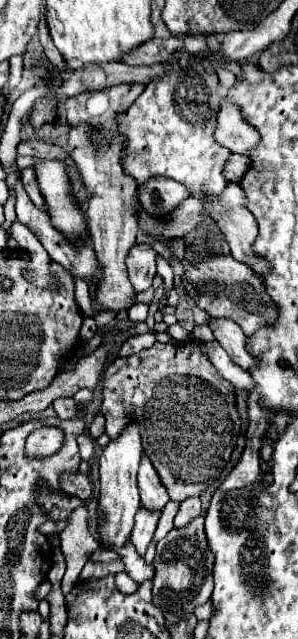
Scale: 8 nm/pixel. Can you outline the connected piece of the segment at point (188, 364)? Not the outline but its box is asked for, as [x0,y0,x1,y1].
[99,342,241,502]

